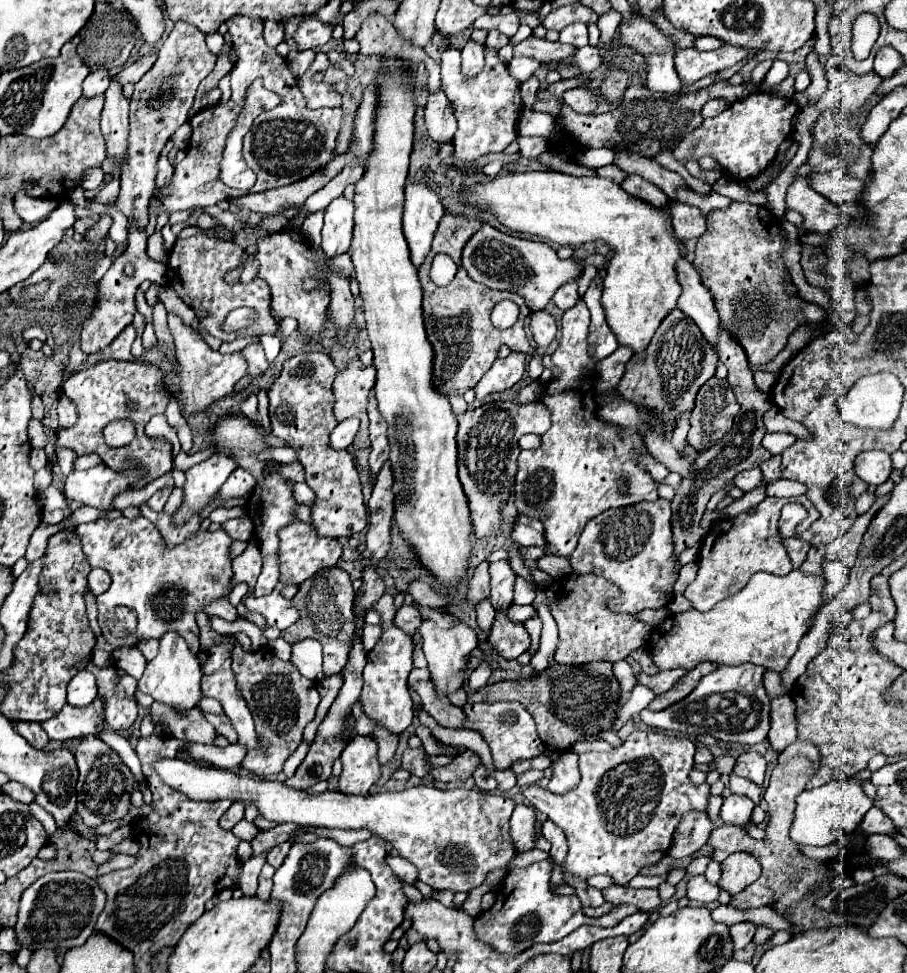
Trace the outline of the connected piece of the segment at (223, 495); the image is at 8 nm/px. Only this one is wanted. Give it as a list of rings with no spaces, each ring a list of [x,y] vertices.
[[[247,470],[231,472],[229,480],[223,484],[219,492],[219,500],[229,500],[229,498],[247,498],[255,486],[255,478]]]

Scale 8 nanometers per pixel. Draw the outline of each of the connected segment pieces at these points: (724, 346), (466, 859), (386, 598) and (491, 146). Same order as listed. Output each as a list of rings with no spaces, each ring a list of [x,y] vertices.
[[[719,330],[719,342],[717,342],[717,354],[719,360],[727,366],[729,376],[727,382],[731,384],[731,390],[737,398],[737,402],[741,404],[741,410],[737,412],[735,420],[733,420],[733,428],[723,436],[723,440],[711,448],[707,448],[705,452],[701,452],[697,456],[697,460],[693,462],[695,466],[695,476],[693,478],[683,478],[681,486],[677,488],[675,498],[671,500],[671,508],[673,508],[673,518],[671,518],[671,528],[673,528],[673,544],[675,550],[673,554],[679,556],[683,550],[699,546],[699,542],[703,540],[703,536],[707,534],[701,528],[701,518],[705,512],[705,506],[709,502],[709,498],[723,490],[727,482],[731,482],[739,472],[751,470],[761,466],[765,460],[771,458],[771,452],[765,450],[761,446],[761,440],[765,436],[765,424],[763,424],[763,414],[773,406],[773,400],[769,394],[763,394],[757,390],[755,382],[753,382],[753,372],[749,368],[747,356],[743,352],[743,348],[731,340],[731,336],[725,330]]]
[[[159,758],[153,762],[153,770],[161,776],[161,780],[179,790],[181,794],[189,796],[191,800],[223,800],[229,798],[233,802],[253,804],[261,816],[275,824],[297,824],[305,828],[341,828],[341,830],[369,830],[375,836],[387,840],[393,844],[393,848],[409,862],[417,866],[419,880],[433,886],[435,890],[451,890],[451,892],[469,892],[485,880],[489,870],[503,868],[507,870],[509,860],[515,856],[515,848],[509,836],[509,818],[515,808],[515,802],[499,796],[499,794],[487,794],[481,790],[467,790],[467,788],[455,788],[455,790],[439,790],[435,786],[413,786],[403,792],[383,792],[383,794],[369,794],[369,796],[353,796],[337,790],[325,790],[321,794],[309,794],[305,790],[289,788],[281,780],[269,780],[253,776],[251,772],[233,772],[229,768],[217,768],[213,764],[195,764],[187,762],[183,758]]]
[[[385,593],[371,609],[379,612],[383,632],[375,648],[369,652],[369,660],[363,670],[365,684],[359,702],[365,716],[377,720],[391,732],[401,734],[413,722],[413,698],[409,692],[409,672],[413,670],[413,640],[409,634],[393,626],[393,618],[397,612],[393,596]]]
[[[485,47],[485,65],[481,74],[467,79],[461,73],[460,51],[445,49],[441,55],[441,83],[447,100],[455,110],[459,130],[453,138],[453,158],[457,162],[471,163],[491,152],[505,152],[505,148],[517,138],[517,114],[521,114],[519,82],[509,76],[507,66],[497,58],[497,52]]]

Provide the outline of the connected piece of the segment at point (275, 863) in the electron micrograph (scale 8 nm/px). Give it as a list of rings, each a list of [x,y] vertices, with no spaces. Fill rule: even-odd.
[[[287,840],[287,842],[283,842],[283,844],[279,844],[277,848],[273,848],[273,850],[269,850],[269,854],[267,854],[267,862],[273,866],[273,868],[279,868],[281,866],[281,862],[285,860],[285,856],[287,856],[287,852],[289,852],[289,848],[291,848],[291,842]]]

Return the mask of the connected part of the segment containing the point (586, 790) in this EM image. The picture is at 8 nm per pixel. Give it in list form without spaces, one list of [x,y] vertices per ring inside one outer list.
[[[637,730],[611,752],[579,754],[581,782],[575,790],[557,796],[543,786],[529,786],[523,792],[527,794],[529,804],[547,814],[549,820],[553,820],[565,832],[569,852],[563,860],[563,870],[581,880],[587,880],[595,874],[607,874],[615,880],[615,884],[627,886],[627,882],[637,876],[643,866],[659,862],[671,846],[673,832],[677,822],[681,822],[681,816],[685,816],[685,812],[707,812],[709,806],[711,786],[693,786],[689,780],[695,750],[697,746],[689,738],[679,738],[655,730]]]

